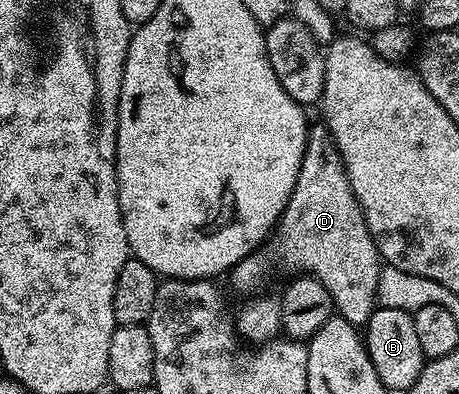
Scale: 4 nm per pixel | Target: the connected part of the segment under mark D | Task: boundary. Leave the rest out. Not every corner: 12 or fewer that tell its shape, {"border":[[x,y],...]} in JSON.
{"border":[[310,124],[275,233],[347,323],[368,324],[383,262],[339,147]]}

